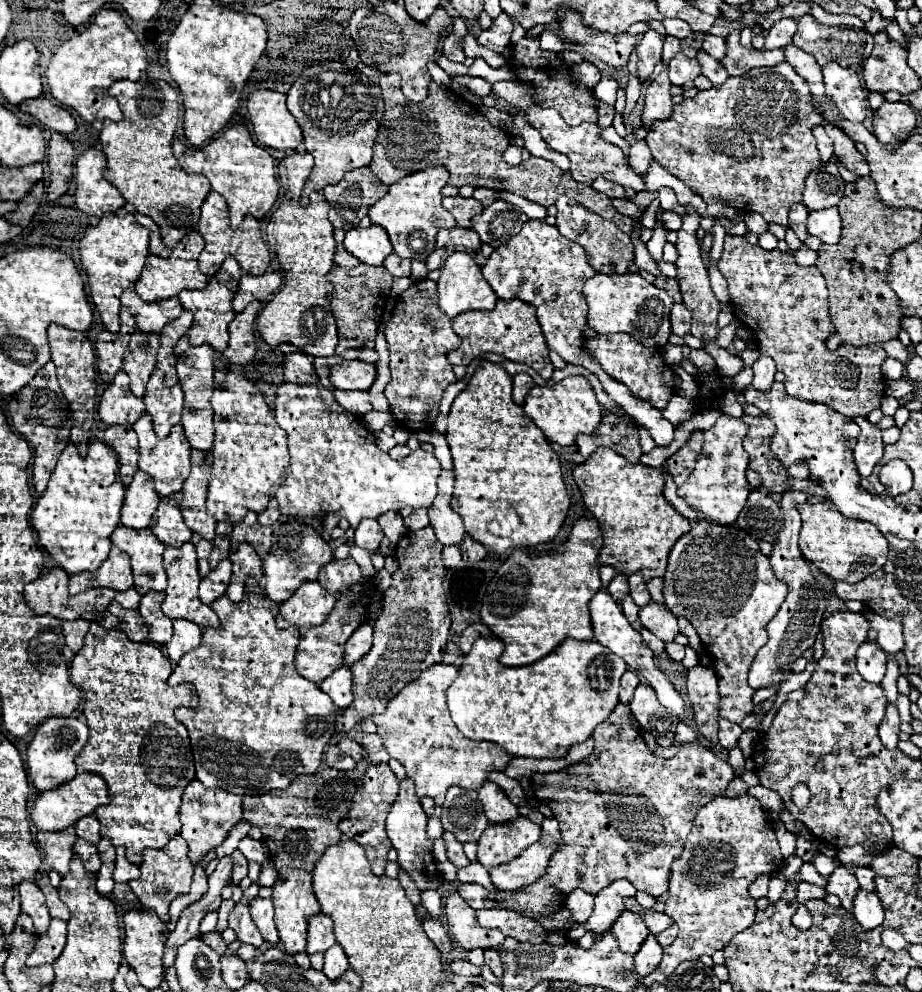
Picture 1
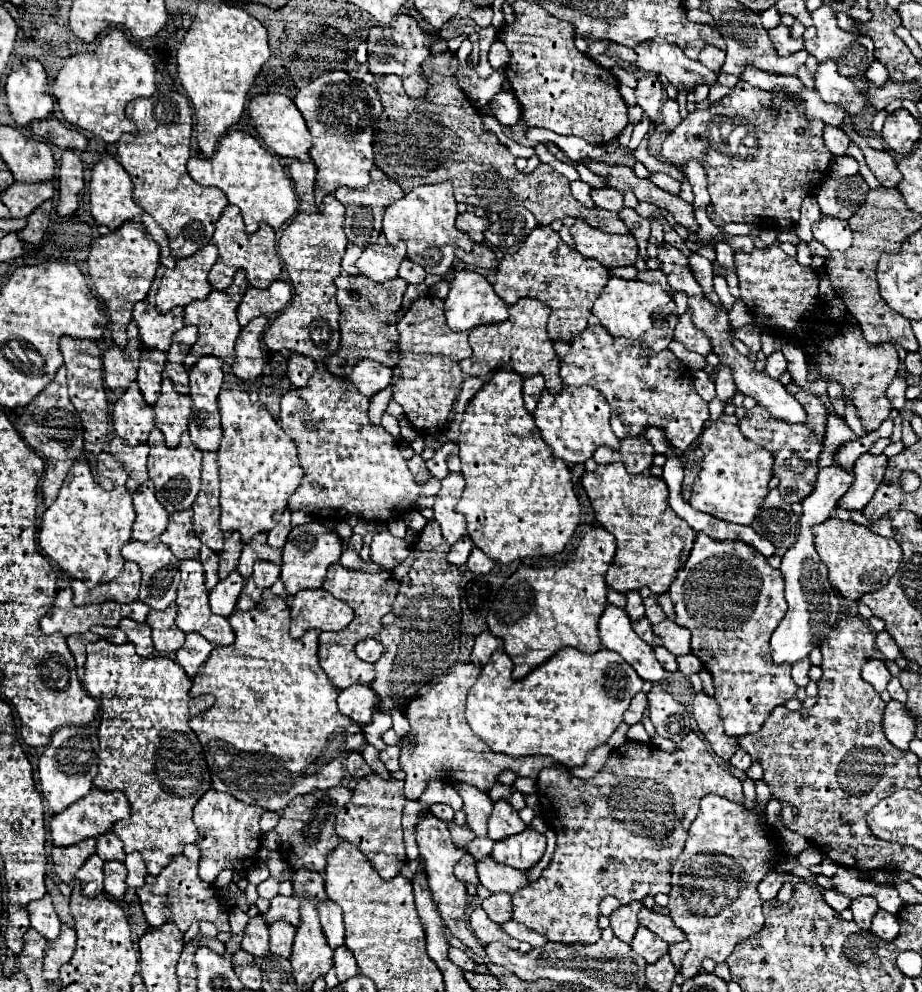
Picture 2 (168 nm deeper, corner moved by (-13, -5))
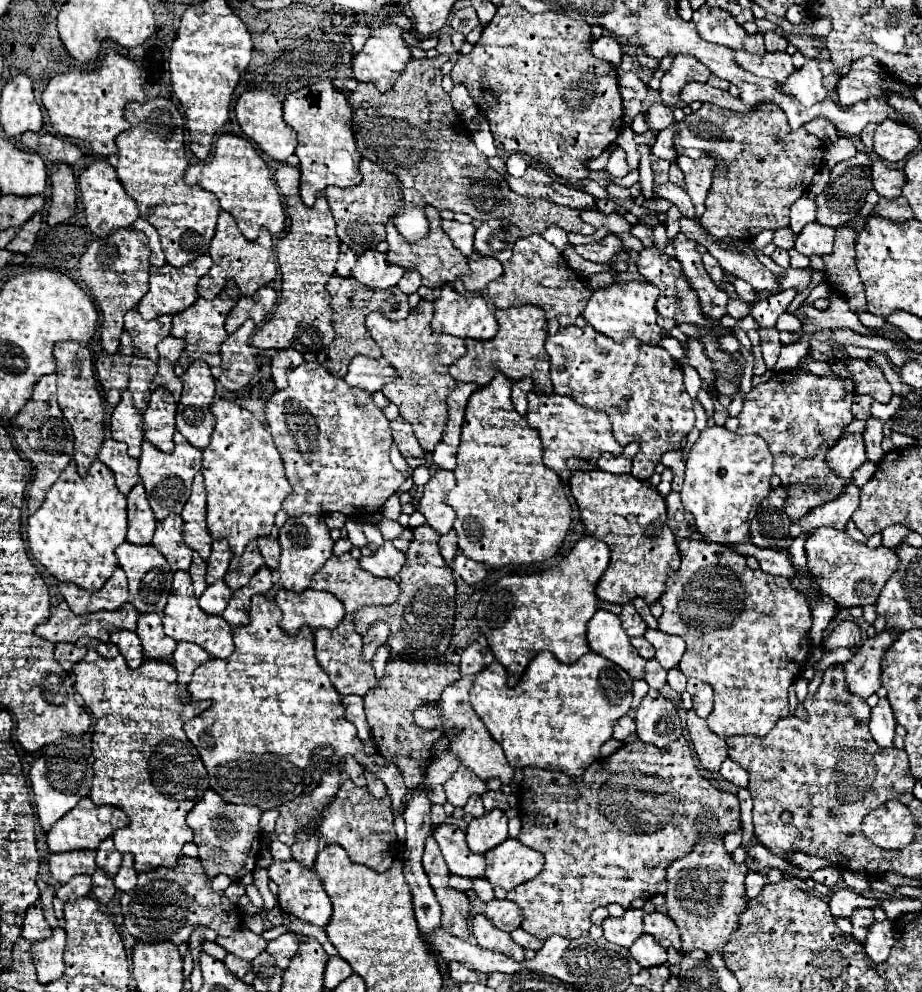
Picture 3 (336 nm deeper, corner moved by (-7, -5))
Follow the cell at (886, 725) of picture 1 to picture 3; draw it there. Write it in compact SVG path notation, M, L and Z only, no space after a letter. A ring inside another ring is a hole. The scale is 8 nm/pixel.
M880 699L878 705L872 709L872 717L870 717L870 733L874 737L874 741L880 747L892 747L894 745L894 715L890 709L890 703L886 699Z

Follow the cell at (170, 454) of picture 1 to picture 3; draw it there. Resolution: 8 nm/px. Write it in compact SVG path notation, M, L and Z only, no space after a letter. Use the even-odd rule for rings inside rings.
M178 431L174 433L174 451L172 453L164 453L164 451L156 449L150 441L142 443L138 473L140 473L140 479L146 487L150 507L152 507L158 521L168 517L170 513L180 513L182 511L182 505L190 497L192 479L200 471L200 461L202 461L202 451L188 445L188 441L184 441L182 433L178 433Z

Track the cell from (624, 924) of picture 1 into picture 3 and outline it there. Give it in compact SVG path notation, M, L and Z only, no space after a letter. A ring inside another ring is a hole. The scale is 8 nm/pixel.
M640 935L638 941L630 947L630 953L642 967L666 963L666 949L660 947L652 935Z

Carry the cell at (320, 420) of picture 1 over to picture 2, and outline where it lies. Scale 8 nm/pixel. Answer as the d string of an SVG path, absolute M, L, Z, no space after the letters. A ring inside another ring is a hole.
M316 369L314 375L310 377L310 383L306 387L300 387L300 389L290 389L282 395L280 399L280 427L284 429L284 433L296 443L298 447L298 459L300 459L300 467L304 469L304 477L302 477L302 483L300 487L294 491L294 495L290 497L288 501L288 509L290 511L304 511L308 515L314 515L314 517L320 517L320 519L344 519L346 515L358 515L360 519L364 521L388 521L392 519L394 515L396 517L402 517L406 511L410 511L410 507L414 507L414 501L418 497L430 497L430 495L436 495L440 491L440 481L430 477L430 481L426 485L418 485L406 465L406 461L402 459L400 455L400 445L398 441L380 425L372 425L370 419L368 419L368 399L352 385L352 381L348 377L336 377L332 373L328 373L328 369Z

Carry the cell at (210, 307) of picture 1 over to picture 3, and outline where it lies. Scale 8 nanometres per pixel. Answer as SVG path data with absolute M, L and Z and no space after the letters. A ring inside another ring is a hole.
M226 283L226 287L220 291L220 295L216 299L206 301L206 299L198 297L188 309L184 309L182 313L174 315L172 335L186 339L186 347L184 347L184 351L182 351L182 355L180 355L178 363L176 363L176 375L178 377L196 359L206 361L210 367L218 367L222 363L222 359L220 359L220 345L228 339L228 333L224 329L224 321L226 321L226 315L230 313L230 309L236 305L238 299L240 299L240 289L234 287L234 283Z

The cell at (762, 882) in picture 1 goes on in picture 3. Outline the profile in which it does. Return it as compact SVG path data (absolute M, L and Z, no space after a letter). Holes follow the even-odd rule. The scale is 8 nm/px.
M750 871L748 873L748 877L746 877L746 893L748 893L750 899L758 897L764 885L766 885L766 875L762 875L758 871Z

